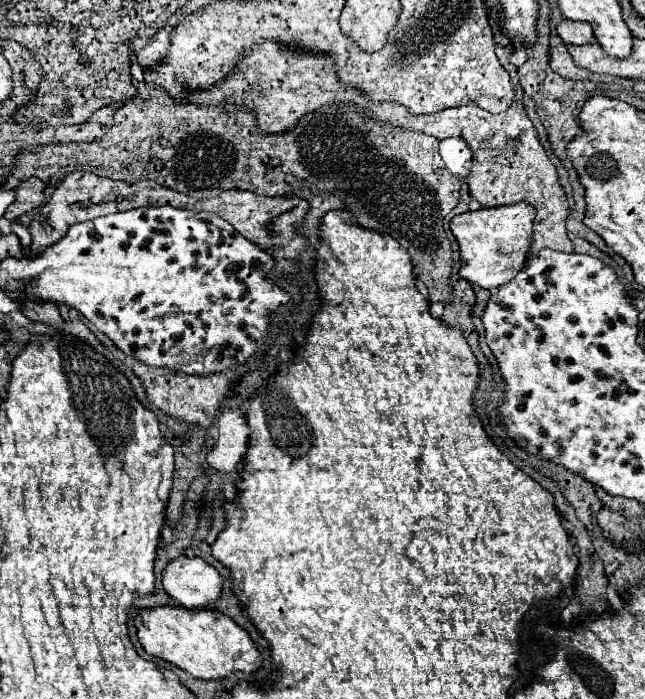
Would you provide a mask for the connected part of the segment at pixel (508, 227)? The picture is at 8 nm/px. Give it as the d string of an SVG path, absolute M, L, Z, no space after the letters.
M526 202L514 206L480 208L476 212L464 212L454 216L450 222L450 230L460 244L460 276L470 284L486 290L494 290L510 282L526 264L528 250L532 246L532 222L534 208Z

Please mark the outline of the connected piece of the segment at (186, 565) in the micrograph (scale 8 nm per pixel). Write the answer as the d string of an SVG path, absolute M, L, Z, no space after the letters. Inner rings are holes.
M180 556L162 574L164 590L184 608L202 610L214 606L222 596L222 574L202 558Z

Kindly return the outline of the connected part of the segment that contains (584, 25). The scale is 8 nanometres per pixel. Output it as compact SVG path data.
M562 20L558 24L558 36L564 40L564 44L588 44L594 42L594 34L588 22L574 22L574 20Z

